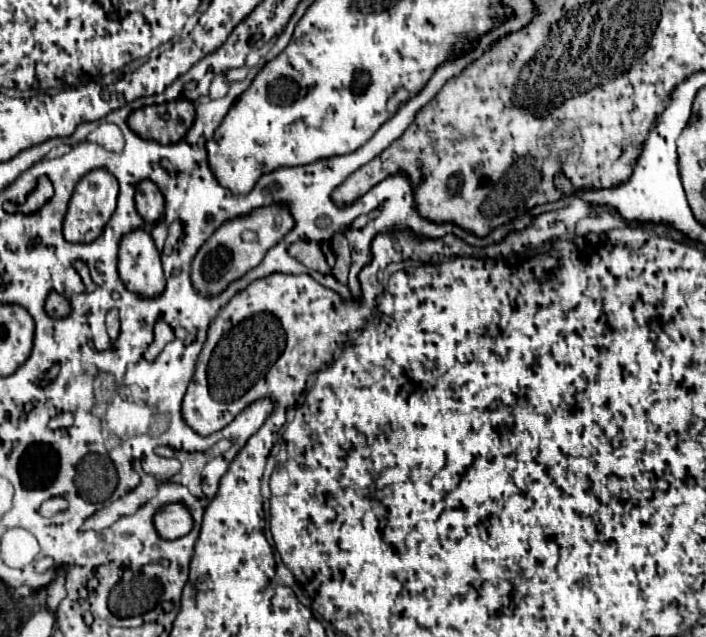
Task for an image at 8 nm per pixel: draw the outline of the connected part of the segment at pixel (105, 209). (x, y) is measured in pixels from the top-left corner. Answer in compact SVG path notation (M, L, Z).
M93 169L77 183L75 193L69 201L69 211L63 221L63 235L69 243L91 243L103 233L109 217L115 211L117 189L117 179L105 169Z

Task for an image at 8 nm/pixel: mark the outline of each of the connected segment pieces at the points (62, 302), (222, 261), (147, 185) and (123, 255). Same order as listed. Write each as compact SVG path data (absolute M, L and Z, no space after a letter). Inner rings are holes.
M51 291L45 303L45 311L49 317L67 317L71 313L71 303L63 295Z
M271 205L261 207L245 217L237 217L233 221L225 221L199 249L191 265L191 281L197 293L205 297L217 297L223 293L233 281L241 279L247 271L257 267L265 253L293 227L293 217L285 207ZM251 231L253 235L247 235Z
M145 179L137 185L135 203L137 203L137 211L145 219L145 223L157 223L161 219L161 215L163 215L163 195L153 181Z
M133 229L121 239L117 267L121 281L133 293L155 297L165 287L159 251L145 229Z

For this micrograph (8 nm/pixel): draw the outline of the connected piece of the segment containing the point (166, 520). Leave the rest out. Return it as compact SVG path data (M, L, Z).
M169 503L163 505L155 517L153 517L157 535L161 539L173 541L179 539L183 535L187 535L193 529L193 517L189 513L189 509L183 503Z

